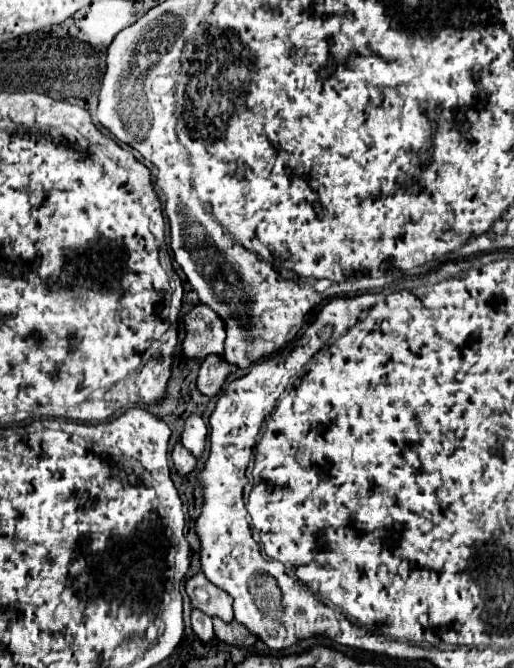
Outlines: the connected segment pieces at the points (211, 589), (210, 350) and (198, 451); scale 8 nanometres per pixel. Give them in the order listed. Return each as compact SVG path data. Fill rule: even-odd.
M203 573L193 575L187 581L185 591L195 609L203 611L209 617L221 617L223 621L233 621L233 597L223 589L215 587L213 583L209 583Z
M197 303L193 305L185 317L185 339L181 343L181 353L189 361L203 361L207 355L221 355L223 357L223 343L225 343L225 323L209 305Z
M189 415L185 421L185 429L181 433L181 445L193 453L193 457L201 459L205 451L205 439L207 439L207 427L199 415Z

